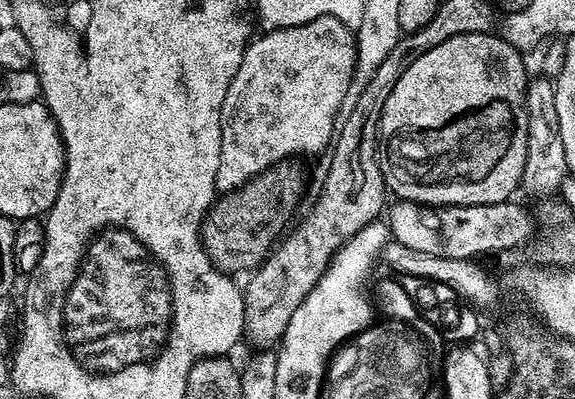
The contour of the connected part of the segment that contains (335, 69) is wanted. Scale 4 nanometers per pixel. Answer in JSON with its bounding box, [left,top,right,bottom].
[215,16,355,194]

